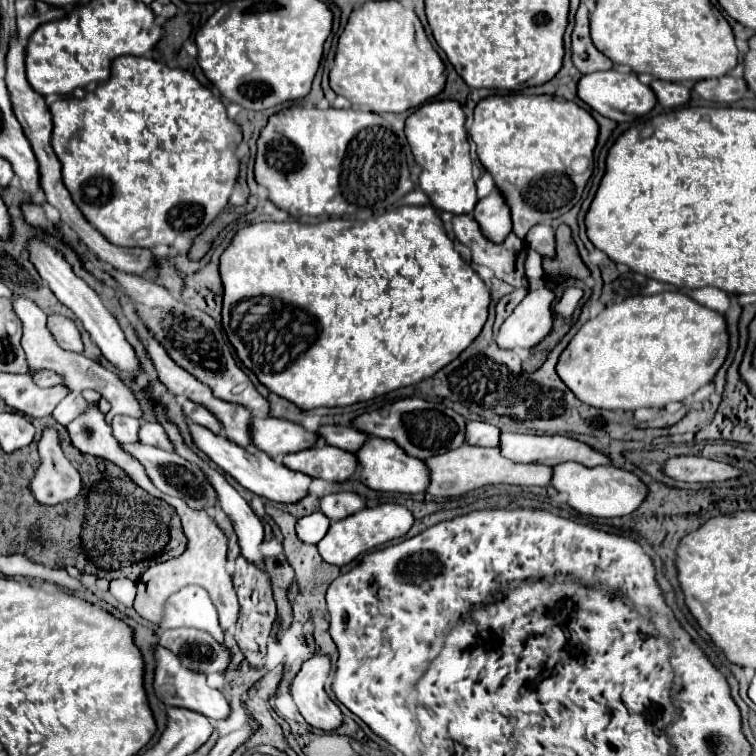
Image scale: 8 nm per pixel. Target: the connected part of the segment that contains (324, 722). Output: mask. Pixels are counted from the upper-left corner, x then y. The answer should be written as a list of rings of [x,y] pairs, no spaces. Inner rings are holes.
[[[313,655],[303,663],[291,683],[291,695],[303,719],[321,731],[335,731],[343,723],[341,709],[325,695],[323,683],[329,673],[329,657]]]

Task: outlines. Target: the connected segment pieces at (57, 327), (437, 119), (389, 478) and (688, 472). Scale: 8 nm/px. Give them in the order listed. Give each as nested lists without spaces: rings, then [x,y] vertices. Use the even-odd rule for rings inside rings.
[[[49,315],[47,327],[49,327],[49,331],[51,331],[51,335],[59,347],[63,347],[67,351],[75,351],[75,353],[83,351],[81,335],[79,335],[79,331],[71,319],[67,319],[63,315]]]
[[[429,101],[421,105],[407,117],[405,137],[413,149],[415,163],[421,167],[419,187],[427,193],[433,207],[455,215],[471,213],[477,205],[477,189],[461,105],[457,101]]]
[[[369,437],[365,447],[357,451],[357,459],[361,461],[359,479],[377,491],[393,491],[393,493],[425,493],[431,483],[431,471],[425,461],[407,455],[397,443],[381,437]]]
[[[673,457],[665,465],[665,475],[677,481],[729,481],[747,475],[745,471],[705,457]]]

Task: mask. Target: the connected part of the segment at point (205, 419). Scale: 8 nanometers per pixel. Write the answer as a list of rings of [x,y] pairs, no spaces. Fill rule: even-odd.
[[[185,399],[183,401],[183,413],[185,413],[187,419],[191,419],[197,425],[203,425],[203,427],[211,429],[213,433],[221,433],[221,429],[223,429],[221,423],[219,423],[219,419],[207,407],[203,407],[199,403],[193,403],[193,401]]]

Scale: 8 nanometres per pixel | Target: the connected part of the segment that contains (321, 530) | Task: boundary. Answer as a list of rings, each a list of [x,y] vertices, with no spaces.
[[[311,513],[297,521],[297,535],[303,543],[319,543],[329,531],[329,519],[323,513]]]

